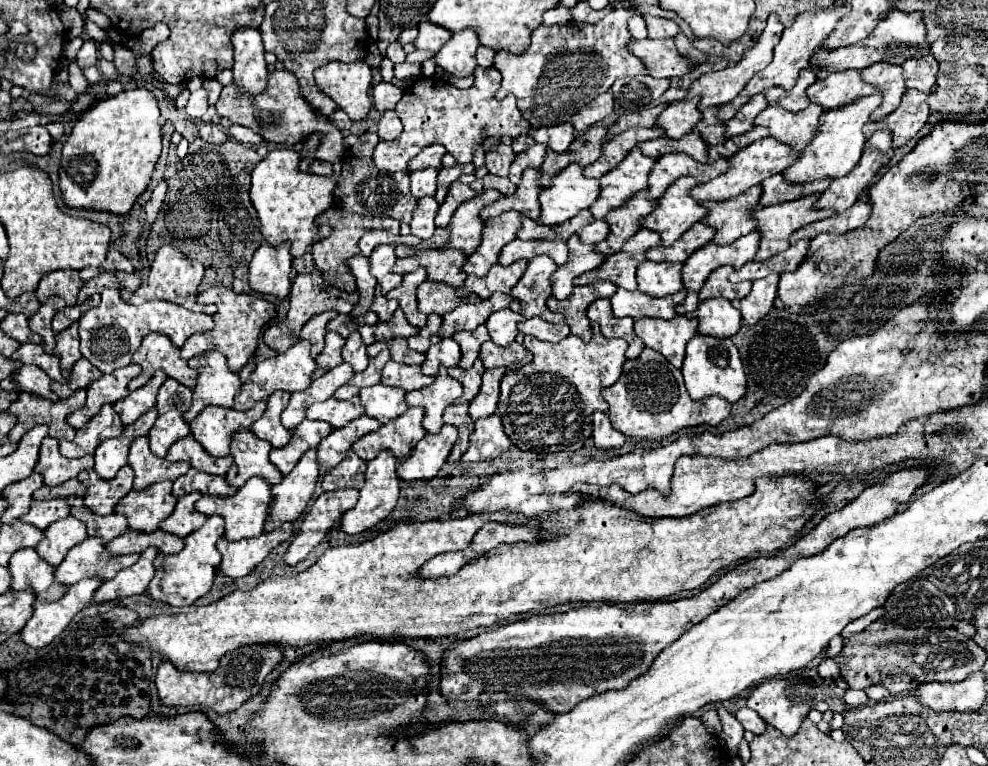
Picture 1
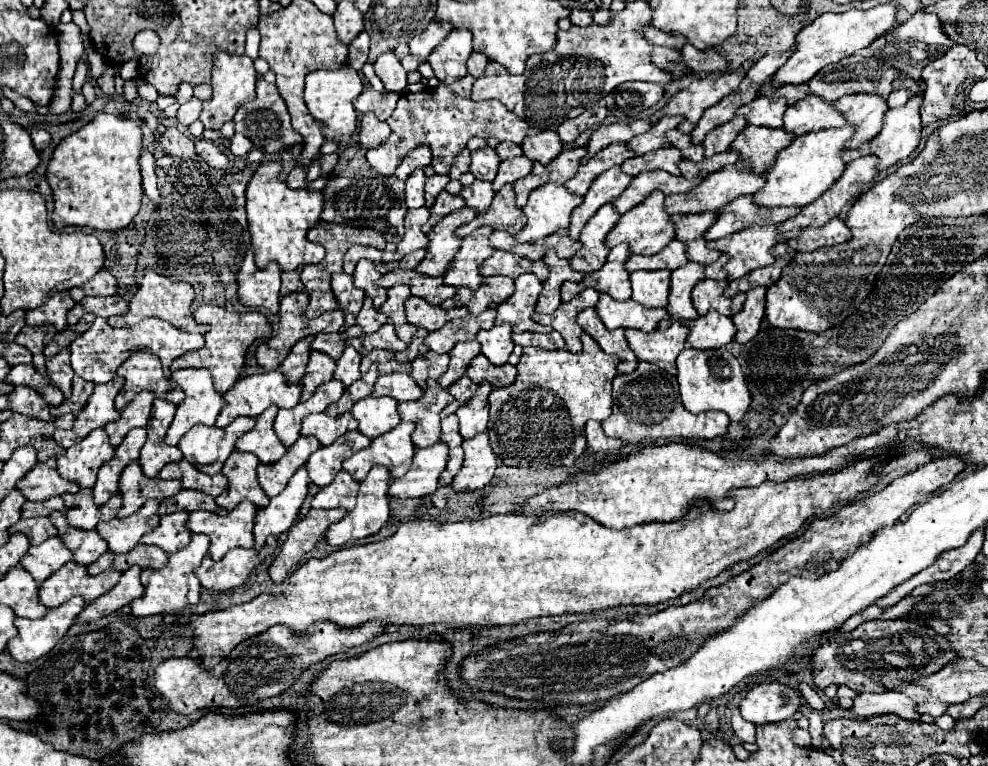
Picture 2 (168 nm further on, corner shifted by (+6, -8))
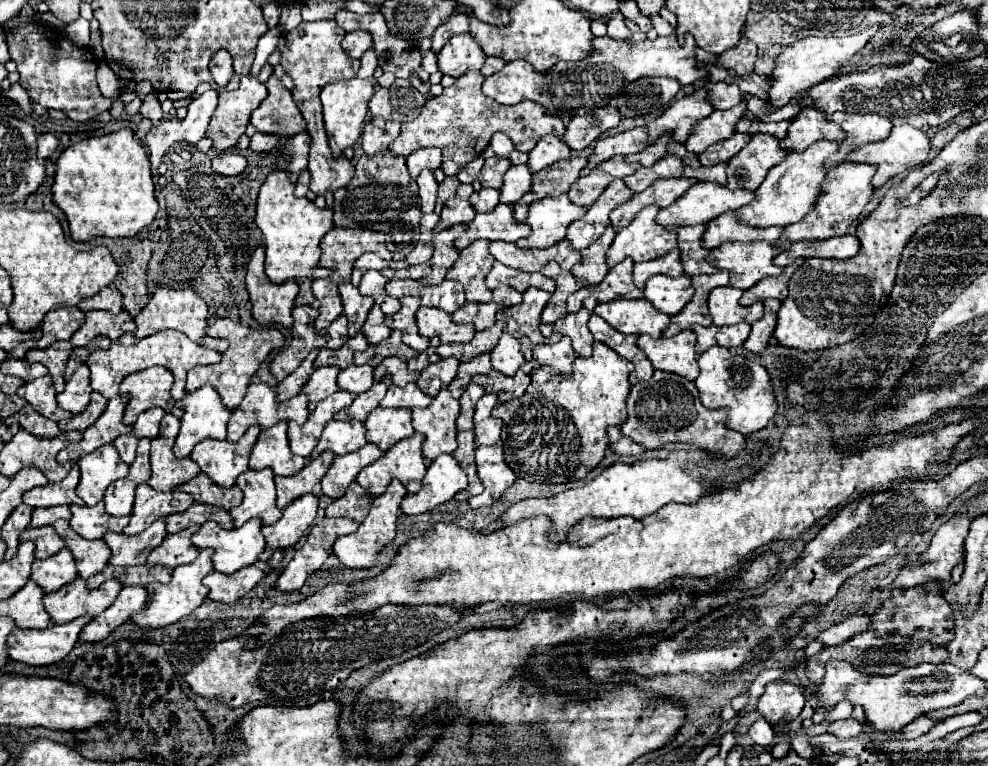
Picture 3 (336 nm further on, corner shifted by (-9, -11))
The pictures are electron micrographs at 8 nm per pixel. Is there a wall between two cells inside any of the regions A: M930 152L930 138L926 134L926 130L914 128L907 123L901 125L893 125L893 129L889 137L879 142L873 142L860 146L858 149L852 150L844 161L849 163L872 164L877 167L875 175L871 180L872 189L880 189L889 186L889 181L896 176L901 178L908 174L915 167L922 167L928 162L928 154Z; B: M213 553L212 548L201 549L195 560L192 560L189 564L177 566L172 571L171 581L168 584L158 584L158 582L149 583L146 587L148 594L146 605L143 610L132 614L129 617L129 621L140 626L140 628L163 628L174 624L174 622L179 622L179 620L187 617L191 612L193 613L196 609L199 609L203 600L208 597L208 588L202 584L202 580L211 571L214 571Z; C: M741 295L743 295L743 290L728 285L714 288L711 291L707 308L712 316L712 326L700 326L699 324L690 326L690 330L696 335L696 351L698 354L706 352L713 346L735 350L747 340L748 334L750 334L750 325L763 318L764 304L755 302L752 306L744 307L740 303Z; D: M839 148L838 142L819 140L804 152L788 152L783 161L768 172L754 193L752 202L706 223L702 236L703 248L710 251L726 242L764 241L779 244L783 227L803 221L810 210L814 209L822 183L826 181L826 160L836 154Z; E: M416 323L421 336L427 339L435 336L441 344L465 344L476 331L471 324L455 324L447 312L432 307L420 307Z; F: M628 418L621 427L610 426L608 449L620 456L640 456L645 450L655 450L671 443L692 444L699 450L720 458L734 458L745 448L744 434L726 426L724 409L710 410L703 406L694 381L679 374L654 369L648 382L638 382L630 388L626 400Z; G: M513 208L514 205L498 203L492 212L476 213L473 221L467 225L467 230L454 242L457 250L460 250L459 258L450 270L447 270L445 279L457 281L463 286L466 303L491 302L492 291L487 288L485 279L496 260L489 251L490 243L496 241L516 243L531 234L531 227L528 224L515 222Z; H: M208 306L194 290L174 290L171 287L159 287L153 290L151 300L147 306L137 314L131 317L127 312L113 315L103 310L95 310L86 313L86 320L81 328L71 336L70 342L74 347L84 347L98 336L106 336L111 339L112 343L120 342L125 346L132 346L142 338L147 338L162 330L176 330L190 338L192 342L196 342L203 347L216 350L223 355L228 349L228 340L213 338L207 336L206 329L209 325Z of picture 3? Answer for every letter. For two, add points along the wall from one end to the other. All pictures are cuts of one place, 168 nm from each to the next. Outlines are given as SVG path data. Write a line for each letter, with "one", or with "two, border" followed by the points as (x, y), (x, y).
A: one
B: one
C: two, border (712, 325), (730, 325), (739, 321), (745, 321), (749, 325)
D: two, border (736, 211), (735, 216), (747, 225), (755, 227), (778, 225), (782, 227)
E: one
F: two, border (620, 427), (620, 431), (624, 435), (640, 443), (645, 449)
G: two, border (490, 242), (487, 239), (475, 239), (460, 250)
H: two, border (134, 317), (135, 328), (127, 332), (119, 341)

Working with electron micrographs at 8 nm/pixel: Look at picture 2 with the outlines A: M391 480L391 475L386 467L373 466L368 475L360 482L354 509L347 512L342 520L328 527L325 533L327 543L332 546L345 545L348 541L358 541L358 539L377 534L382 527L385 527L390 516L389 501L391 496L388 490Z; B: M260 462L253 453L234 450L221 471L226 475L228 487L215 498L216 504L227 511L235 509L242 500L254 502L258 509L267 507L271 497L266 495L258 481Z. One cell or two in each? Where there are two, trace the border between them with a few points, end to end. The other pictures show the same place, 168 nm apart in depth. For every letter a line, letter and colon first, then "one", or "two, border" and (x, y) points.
A: one
B: one

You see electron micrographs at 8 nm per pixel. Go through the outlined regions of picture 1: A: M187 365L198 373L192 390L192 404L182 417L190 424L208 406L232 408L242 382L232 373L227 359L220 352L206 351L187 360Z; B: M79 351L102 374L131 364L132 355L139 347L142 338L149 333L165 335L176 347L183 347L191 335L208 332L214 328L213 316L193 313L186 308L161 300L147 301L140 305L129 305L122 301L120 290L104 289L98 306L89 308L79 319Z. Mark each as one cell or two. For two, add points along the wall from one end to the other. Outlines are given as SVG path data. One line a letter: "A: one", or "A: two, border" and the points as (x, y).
A: one
B: one

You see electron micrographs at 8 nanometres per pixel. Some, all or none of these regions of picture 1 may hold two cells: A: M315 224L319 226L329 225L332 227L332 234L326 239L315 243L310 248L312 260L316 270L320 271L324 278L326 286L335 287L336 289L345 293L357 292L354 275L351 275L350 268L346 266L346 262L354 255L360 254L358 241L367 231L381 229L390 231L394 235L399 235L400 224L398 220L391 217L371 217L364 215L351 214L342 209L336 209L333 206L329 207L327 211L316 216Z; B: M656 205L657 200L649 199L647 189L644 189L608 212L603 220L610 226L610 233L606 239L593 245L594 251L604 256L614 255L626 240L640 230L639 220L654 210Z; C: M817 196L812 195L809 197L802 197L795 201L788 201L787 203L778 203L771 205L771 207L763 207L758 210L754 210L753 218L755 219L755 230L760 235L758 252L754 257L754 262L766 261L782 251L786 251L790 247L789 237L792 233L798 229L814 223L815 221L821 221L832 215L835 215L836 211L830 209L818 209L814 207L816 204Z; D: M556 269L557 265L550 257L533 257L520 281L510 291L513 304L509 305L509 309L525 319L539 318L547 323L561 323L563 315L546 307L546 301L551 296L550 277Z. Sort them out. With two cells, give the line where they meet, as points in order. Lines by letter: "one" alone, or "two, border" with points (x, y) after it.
A: one
B: one
C: one
D: one

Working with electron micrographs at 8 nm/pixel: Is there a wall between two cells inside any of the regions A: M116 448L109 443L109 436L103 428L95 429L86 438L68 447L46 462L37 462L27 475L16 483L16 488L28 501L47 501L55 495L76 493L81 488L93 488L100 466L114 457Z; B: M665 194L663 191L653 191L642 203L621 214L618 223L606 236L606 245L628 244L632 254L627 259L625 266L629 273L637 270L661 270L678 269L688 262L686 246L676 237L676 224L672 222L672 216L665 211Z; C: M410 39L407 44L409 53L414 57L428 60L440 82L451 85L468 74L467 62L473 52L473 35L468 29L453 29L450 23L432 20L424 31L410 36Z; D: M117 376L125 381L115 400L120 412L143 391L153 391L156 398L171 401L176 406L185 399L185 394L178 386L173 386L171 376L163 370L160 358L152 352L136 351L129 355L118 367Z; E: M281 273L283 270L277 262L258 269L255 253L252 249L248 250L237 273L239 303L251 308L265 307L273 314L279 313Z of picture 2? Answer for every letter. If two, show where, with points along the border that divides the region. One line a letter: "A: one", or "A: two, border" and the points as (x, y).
A: two, border (55, 457), (56, 470), (69, 480), (74, 481), (80, 488)
B: two, border (674, 239), (670, 240), (654, 254), (632, 254)
C: two, border (453, 30), (431, 51), (427, 59)
D: one
E: one

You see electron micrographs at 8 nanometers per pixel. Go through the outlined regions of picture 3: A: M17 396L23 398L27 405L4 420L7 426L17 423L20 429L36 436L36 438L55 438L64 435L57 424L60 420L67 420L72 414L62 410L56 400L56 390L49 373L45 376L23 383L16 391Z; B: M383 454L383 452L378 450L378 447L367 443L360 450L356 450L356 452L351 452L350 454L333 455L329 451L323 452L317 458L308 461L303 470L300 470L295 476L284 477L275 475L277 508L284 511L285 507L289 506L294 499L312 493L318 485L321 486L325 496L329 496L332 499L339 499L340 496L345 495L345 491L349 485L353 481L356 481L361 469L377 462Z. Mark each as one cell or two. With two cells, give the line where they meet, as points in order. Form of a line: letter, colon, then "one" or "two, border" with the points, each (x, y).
A: two, border (27, 404), (29, 403), (42, 415), (49, 417), (56, 423)
B: two, border (334, 455), (330, 466), (320, 480), (320, 484)

